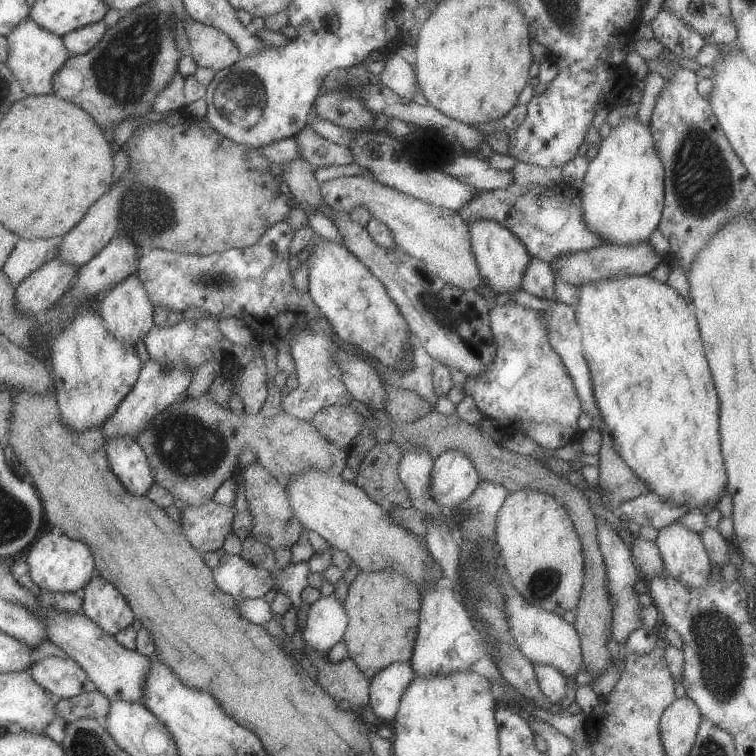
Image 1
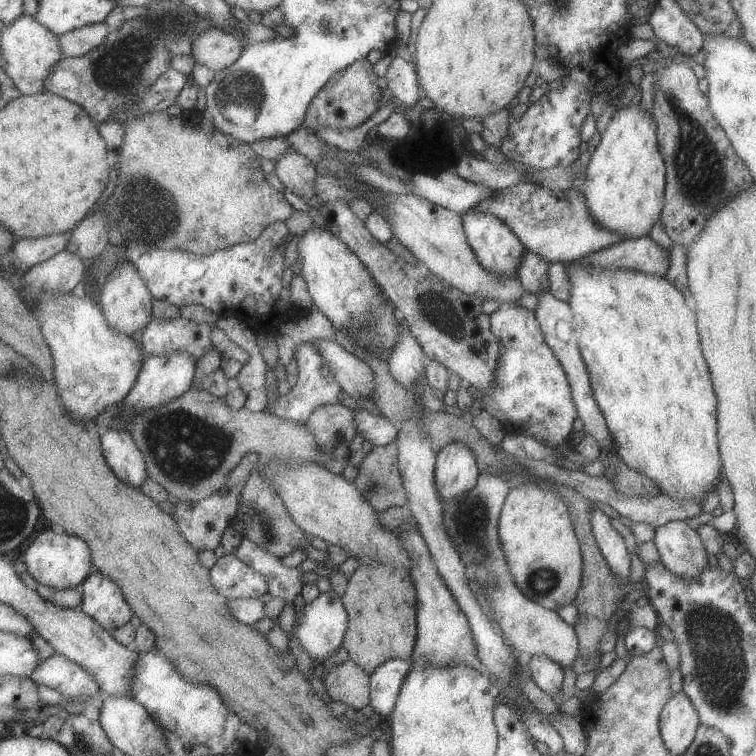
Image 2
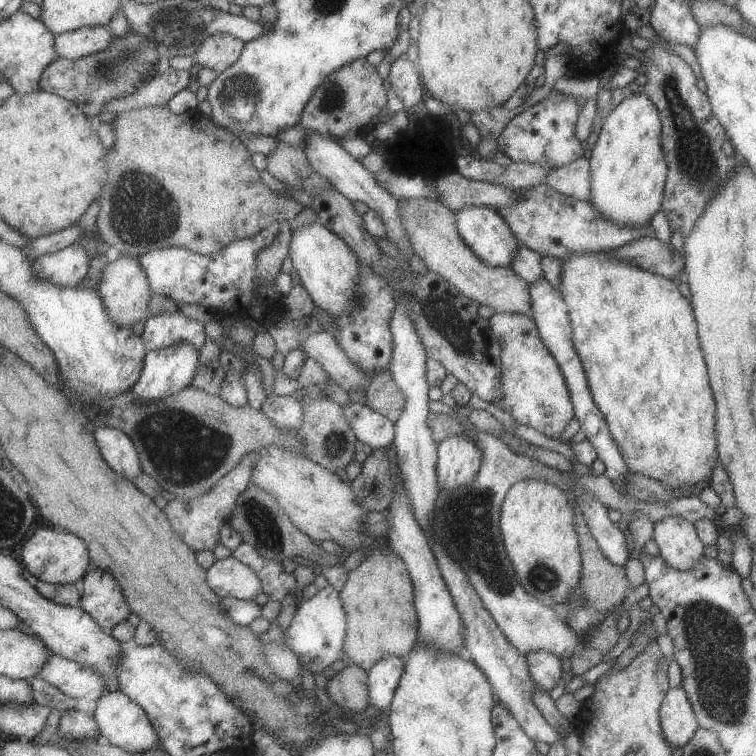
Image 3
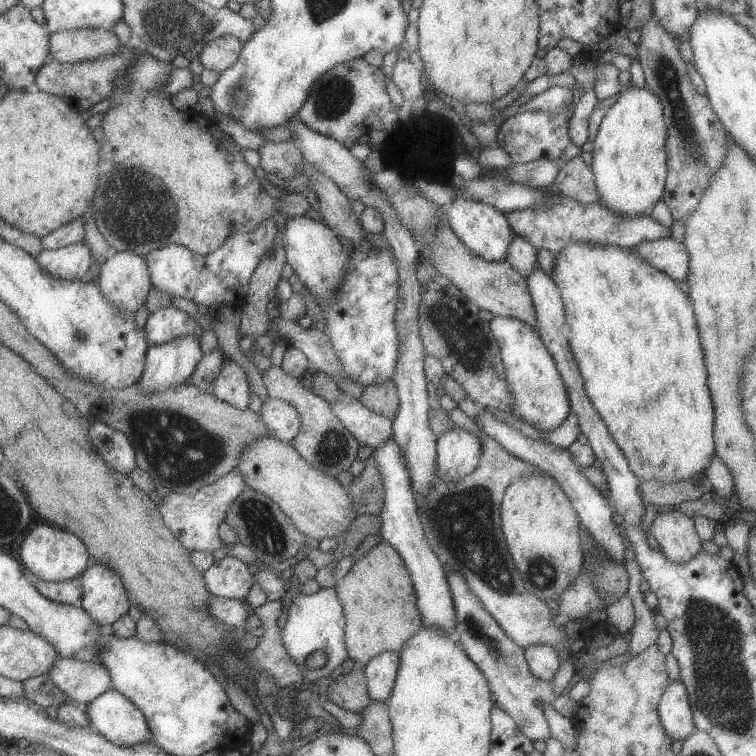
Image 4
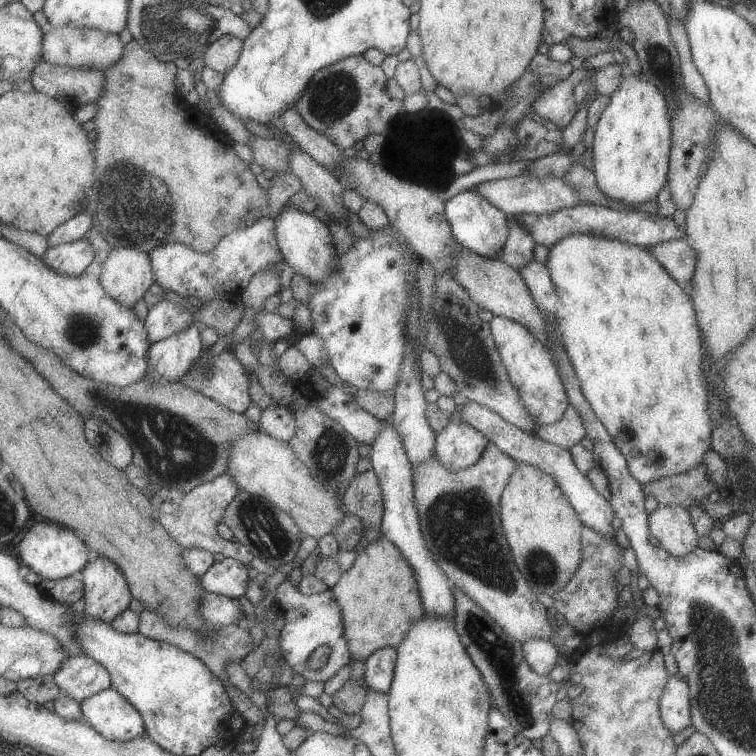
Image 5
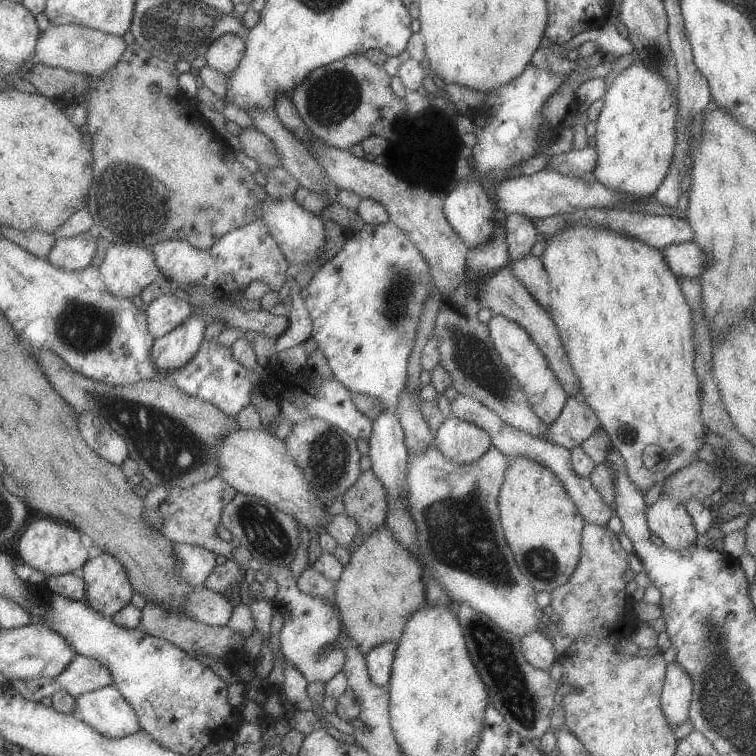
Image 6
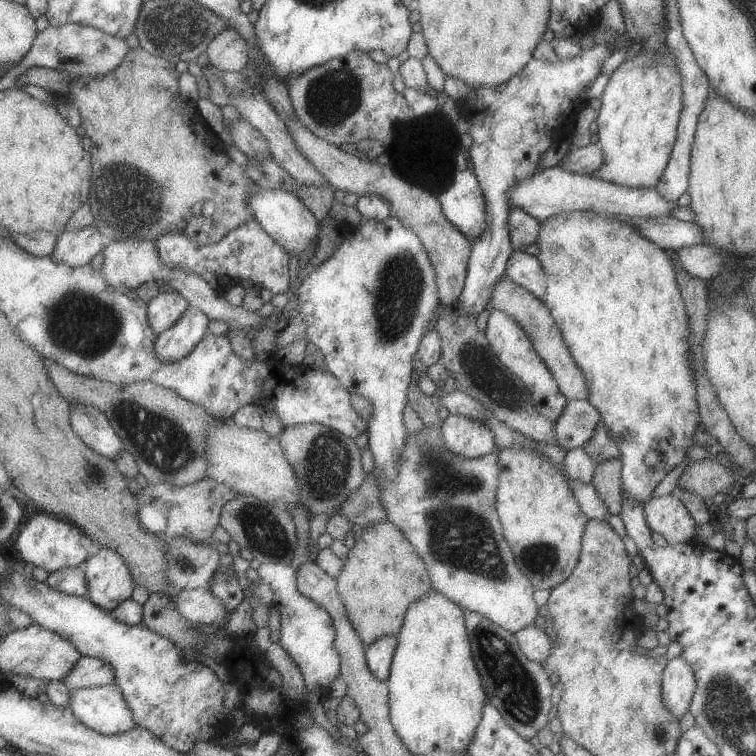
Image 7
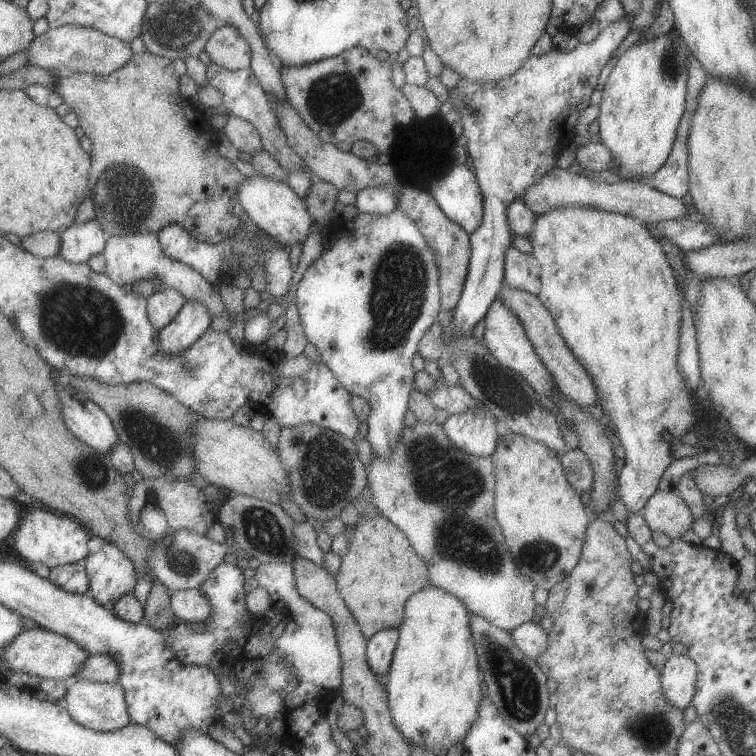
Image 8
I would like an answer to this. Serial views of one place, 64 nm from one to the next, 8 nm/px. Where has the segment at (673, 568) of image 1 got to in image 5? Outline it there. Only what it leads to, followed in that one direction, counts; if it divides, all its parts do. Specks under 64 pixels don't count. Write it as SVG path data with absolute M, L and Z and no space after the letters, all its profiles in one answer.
M659 506L649 514L649 530L661 548L675 558L687 556L697 548L699 534L695 532L691 514L681 506Z

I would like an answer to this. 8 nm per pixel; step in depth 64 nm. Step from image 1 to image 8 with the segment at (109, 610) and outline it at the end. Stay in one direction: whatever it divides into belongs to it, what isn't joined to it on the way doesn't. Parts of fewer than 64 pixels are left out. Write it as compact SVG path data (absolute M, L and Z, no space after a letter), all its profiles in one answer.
M103 542L95 554L85 558L85 572L89 576L89 598L101 606L115 606L121 596L133 594L139 576L131 560L113 542Z

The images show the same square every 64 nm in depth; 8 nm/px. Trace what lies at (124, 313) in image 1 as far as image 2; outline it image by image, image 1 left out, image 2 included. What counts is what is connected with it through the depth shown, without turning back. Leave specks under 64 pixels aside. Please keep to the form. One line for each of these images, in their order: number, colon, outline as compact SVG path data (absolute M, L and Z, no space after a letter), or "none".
2: M133 262L117 264L101 282L99 286L99 310L103 312L109 328L113 328L117 334L131 336L133 332L143 332L147 324L153 320L153 296L147 290L145 282L141 280L137 268Z

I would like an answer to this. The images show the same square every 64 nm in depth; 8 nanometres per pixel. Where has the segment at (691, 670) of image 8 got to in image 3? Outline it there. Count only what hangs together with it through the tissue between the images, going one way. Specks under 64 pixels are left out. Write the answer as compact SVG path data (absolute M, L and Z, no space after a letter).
M671 688L659 708L659 722L661 722L661 732L667 744L675 748L687 746L689 740L693 740L695 732L699 730L693 706L687 698L687 692L679 688Z

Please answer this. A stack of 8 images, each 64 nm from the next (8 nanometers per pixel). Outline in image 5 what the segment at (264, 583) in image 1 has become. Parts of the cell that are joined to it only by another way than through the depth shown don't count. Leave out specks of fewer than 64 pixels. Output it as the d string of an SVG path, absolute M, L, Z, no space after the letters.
M231 558L215 562L199 578L203 592L227 596L227 598L233 598L233 600L239 600L241 596L245 596L247 580L249 580L249 572L247 572L245 564L241 564L239 560L231 560Z

